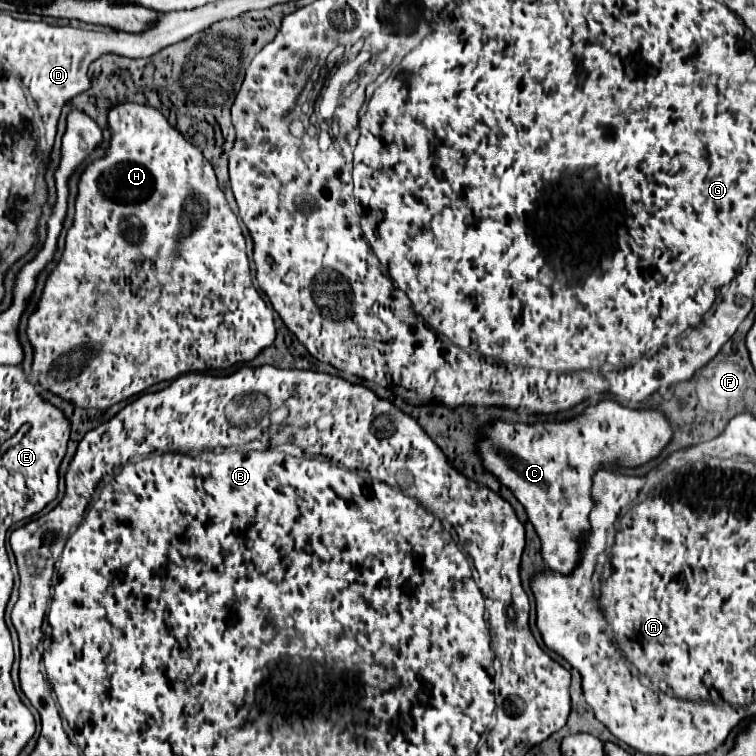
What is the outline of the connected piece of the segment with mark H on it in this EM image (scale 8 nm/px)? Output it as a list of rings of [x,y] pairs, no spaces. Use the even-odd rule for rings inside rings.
[[[122,101],[108,109],[108,129],[110,129],[110,145],[106,147],[104,157],[92,161],[82,173],[78,181],[78,195],[74,203],[74,219],[86,217],[94,219],[94,223],[84,223],[82,229],[70,229],[66,235],[66,249],[62,253],[62,259],[56,263],[56,267],[50,271],[42,297],[34,309],[34,313],[28,317],[26,337],[34,349],[32,359],[32,371],[38,375],[38,381],[42,387],[52,391],[54,395],[62,397],[64,401],[74,403],[74,407],[80,409],[108,409],[120,401],[126,401],[130,397],[140,395],[148,387],[160,383],[160,381],[172,381],[186,373],[202,373],[210,369],[228,369],[236,363],[248,363],[252,361],[262,349],[270,347],[276,339],[276,327],[272,309],[266,307],[264,299],[256,291],[255,284],[250,273],[252,258],[246,253],[246,241],[236,215],[226,203],[226,197],[216,181],[214,169],[210,161],[202,155],[198,147],[194,147],[190,141],[184,139],[184,135],[168,123],[168,119],[162,115],[162,111],[140,105],[134,101]],[[94,185],[100,185],[100,195],[90,193]]]

